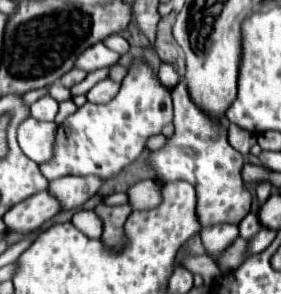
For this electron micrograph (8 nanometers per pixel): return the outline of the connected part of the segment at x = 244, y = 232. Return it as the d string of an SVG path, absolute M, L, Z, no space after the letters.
M247 214L243 218L243 222L239 224L239 232L241 232L239 236L245 238L245 240L251 240L259 230L261 230L261 224L259 224L259 220L257 220L255 214Z

